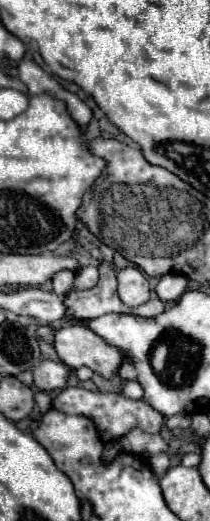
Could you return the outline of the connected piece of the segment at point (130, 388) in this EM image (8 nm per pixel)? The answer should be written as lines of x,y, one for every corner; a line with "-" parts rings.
125,381
121,393
129,399
143,399
143,387
137,381

